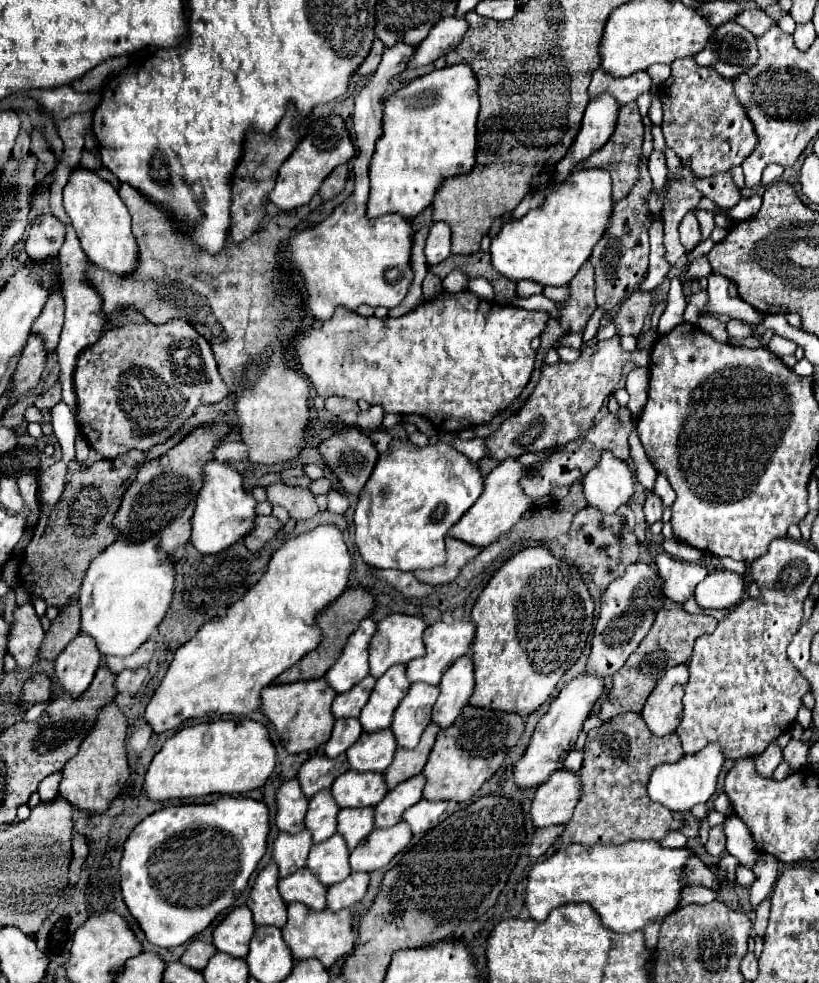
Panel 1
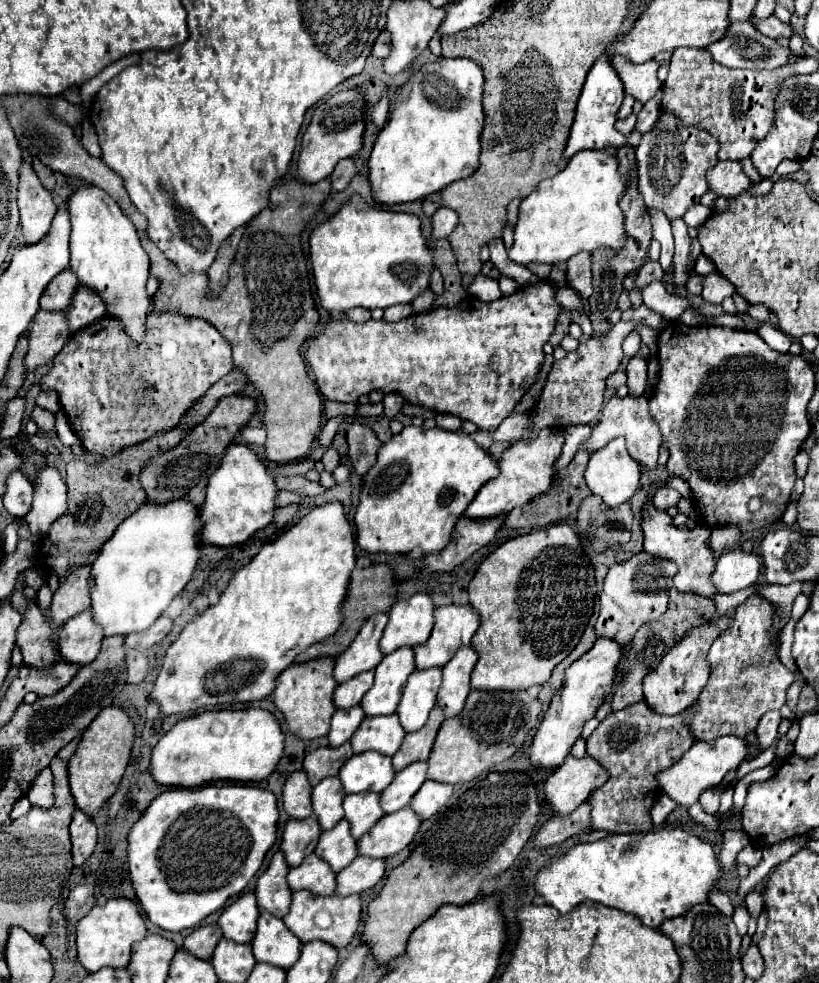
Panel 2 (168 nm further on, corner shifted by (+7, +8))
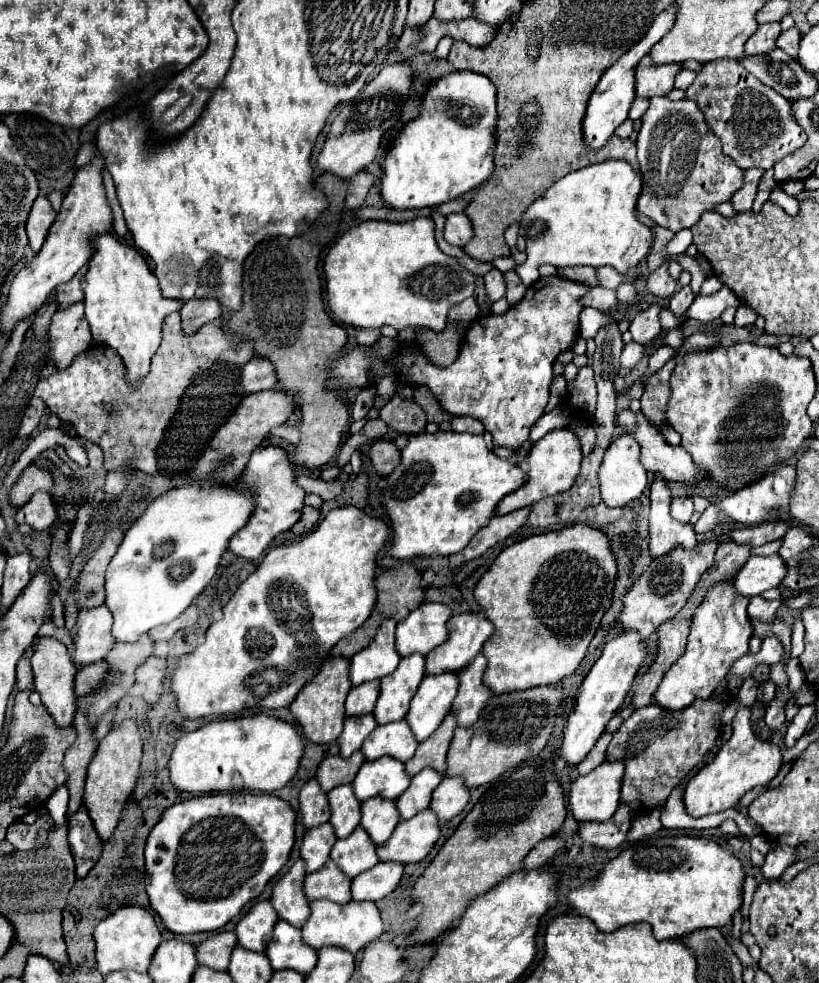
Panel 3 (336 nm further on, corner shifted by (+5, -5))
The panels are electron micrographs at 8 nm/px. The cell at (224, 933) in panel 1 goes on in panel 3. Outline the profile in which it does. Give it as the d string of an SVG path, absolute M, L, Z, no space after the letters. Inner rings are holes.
M269 901L255 903L235 925L237 943L249 951L265 951L265 941L277 923L277 913L271 909Z

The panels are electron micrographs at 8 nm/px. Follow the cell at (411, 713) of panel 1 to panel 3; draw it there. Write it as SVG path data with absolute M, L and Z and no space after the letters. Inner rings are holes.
M443 673L441 677L425 677L411 699L405 721L409 723L417 741L425 741L449 713L457 693L457 675Z

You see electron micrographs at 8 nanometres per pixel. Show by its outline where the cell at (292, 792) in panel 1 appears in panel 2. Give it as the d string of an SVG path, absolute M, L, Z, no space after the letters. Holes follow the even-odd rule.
M303 770L293 772L283 788L283 808L289 818L307 818L313 814L311 808L311 784Z

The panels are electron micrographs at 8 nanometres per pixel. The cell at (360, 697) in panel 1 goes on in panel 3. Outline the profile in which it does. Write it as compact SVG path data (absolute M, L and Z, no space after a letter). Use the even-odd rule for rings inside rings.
M369 681L369 683L361 683L361 685L353 687L345 701L347 717L371 713L377 697L379 697L379 681Z

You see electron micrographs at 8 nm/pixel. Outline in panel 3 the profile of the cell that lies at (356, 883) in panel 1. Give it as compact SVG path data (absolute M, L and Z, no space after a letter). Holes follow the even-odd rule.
M393 861L377 863L375 867L359 873L351 883L351 895L353 901L379 901L387 897L397 883L401 881L403 865L397 865Z

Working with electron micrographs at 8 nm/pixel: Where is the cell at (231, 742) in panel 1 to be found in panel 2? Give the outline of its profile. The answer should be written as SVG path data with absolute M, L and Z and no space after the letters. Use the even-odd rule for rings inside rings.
M263 708L205 710L177 722L153 748L151 774L163 786L199 788L217 780L261 782L283 756L285 734L279 720Z

